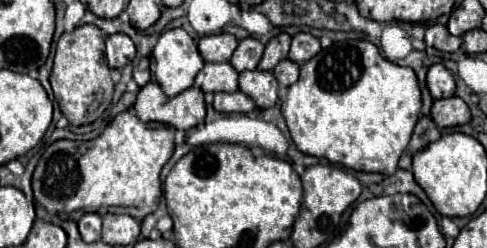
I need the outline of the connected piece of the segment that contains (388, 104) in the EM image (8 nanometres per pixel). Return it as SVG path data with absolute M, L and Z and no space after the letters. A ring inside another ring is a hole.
M344 40L328 50L320 50L300 66L300 80L288 88L288 96L282 100L282 116L300 152L360 172L380 174L394 174L398 170L398 160L410 142L420 108L422 96L414 70L386 60L368 40Z

